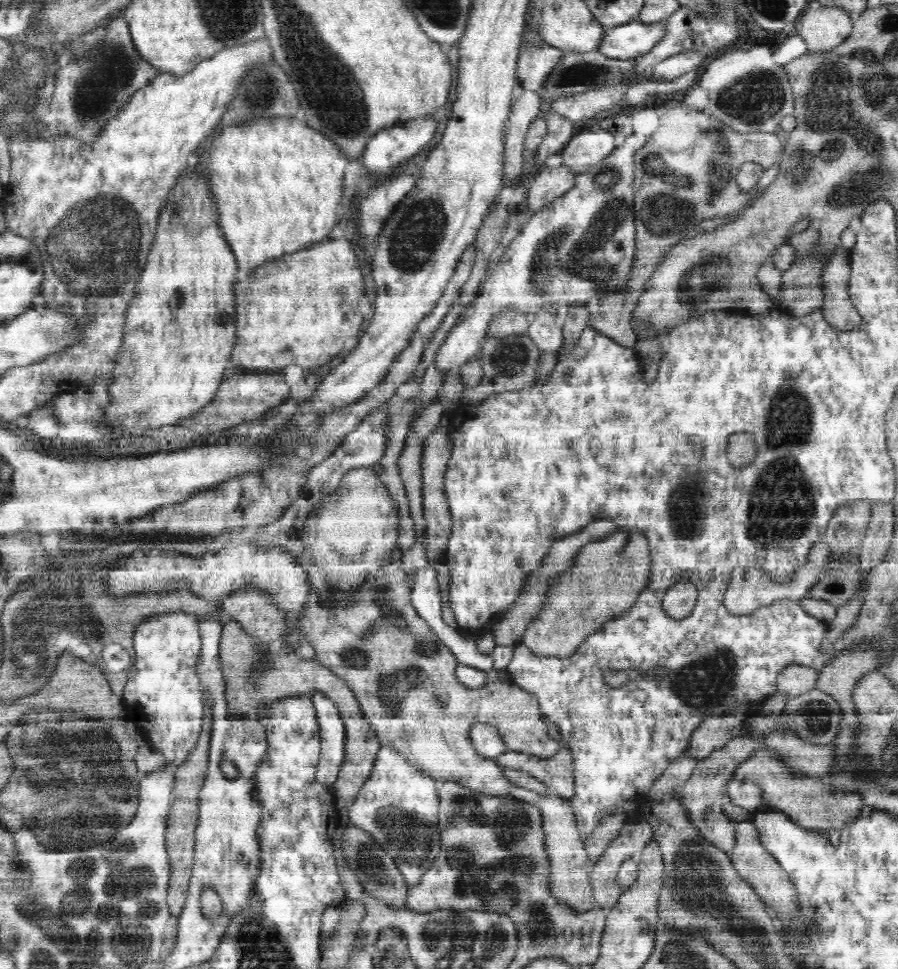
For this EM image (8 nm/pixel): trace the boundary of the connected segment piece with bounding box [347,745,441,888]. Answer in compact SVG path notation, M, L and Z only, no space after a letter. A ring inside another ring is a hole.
M381 745L369 779L358 791L347 818L350 827L372 834L400 868L410 888L416 886L432 867L441 851L439 820L439 783L413 767L403 754L391 746Z

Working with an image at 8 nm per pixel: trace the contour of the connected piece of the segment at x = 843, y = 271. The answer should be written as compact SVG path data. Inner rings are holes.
M840 245L834 252L832 264L827 265L823 274L826 305L822 308L826 322L838 330L854 330L862 323L862 317L851 303L850 273L851 250Z

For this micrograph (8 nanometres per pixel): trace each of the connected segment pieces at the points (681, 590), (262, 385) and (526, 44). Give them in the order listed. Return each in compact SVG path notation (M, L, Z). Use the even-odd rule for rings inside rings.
M677 582L663 596L663 609L669 617L676 620L687 617L695 607L698 591L696 586L688 582Z
M282 371L275 374L234 374L232 378L226 376L223 382L224 384L220 384L219 391L216 391L216 400L212 400L212 404L208 404L208 408L204 408L200 416L188 420L188 424L196 426L196 430L218 432L243 423L254 422L268 409L282 403L284 398L288 399L288 393L291 391L282 376Z
M526 29L517 62L519 84L528 91L540 91L546 77L566 56L564 50L546 44L541 46L537 38Z

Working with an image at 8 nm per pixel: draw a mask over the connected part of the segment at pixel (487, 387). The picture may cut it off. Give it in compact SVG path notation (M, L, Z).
M527 333L502 336L502 338L486 335L481 346L479 360L483 365L483 382L479 387L465 389L461 396L461 403L478 405L486 397L495 393L520 391L537 384L541 351Z

